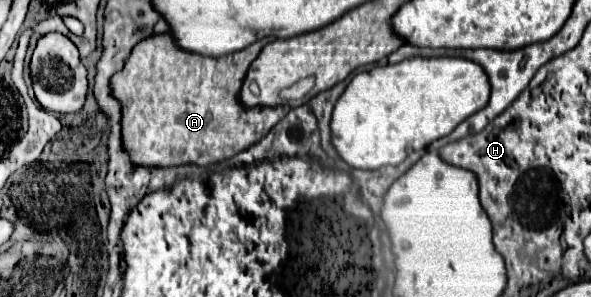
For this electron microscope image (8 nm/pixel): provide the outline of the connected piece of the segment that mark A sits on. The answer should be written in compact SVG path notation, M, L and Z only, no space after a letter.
M158 35L140 41L122 71L114 73L110 79L112 97L118 99L122 111L122 147L130 155L132 165L140 167L176 167L176 165L198 165L208 167L212 163L220 163L222 159L230 159L236 153L252 147L268 131L290 111L288 105L280 107L262 107L262 109L244 109L238 101L238 91L242 87L242 79L250 67L250 63L258 57L262 47L272 39L260 39L254 45L224 55L224 57L204 57L196 53L186 53L178 49L172 37Z

